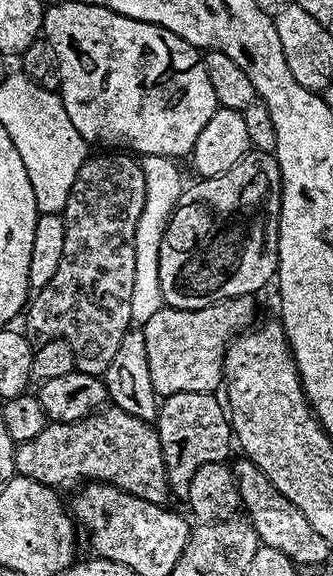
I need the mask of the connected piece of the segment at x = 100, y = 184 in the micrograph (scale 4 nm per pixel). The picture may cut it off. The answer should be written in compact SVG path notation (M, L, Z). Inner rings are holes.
M130 154L92 156L79 168L62 211L65 240L56 274L28 302L23 320L26 336L34 350L53 339L64 339L71 347L76 372L104 376L121 341L132 328L132 295L136 271L136 227L144 210L145 175L142 164Z

